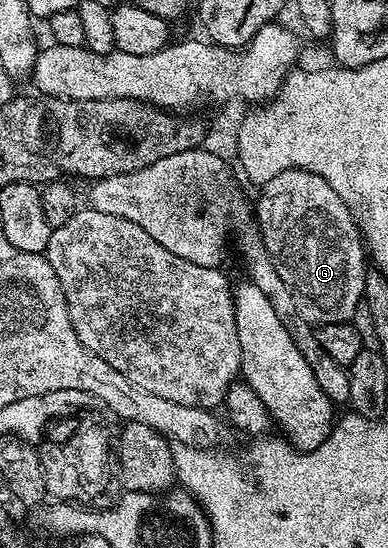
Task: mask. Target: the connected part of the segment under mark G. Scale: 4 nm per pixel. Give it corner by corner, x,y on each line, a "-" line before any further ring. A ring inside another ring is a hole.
290,169
281,171
281,175
273,175
273,179
269,179
269,183
265,183
258,193
259,233
277,273
292,292
300,318
312,327
338,321
350,322
355,316
355,309
363,301
369,268
363,234
351,208
343,202
341,195
337,195
337,191
333,191
333,187
329,187
325,179
321,179
321,175
313,175
304,169

